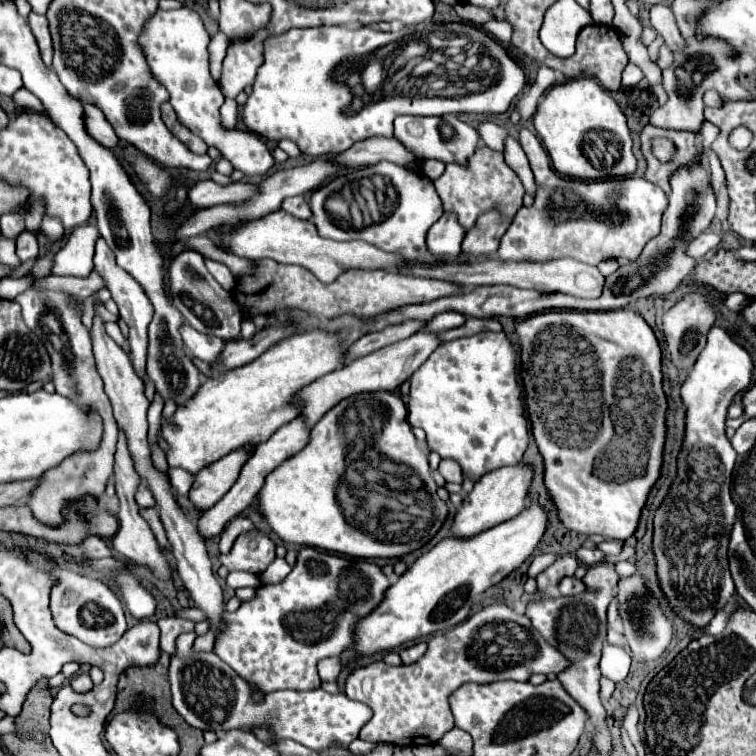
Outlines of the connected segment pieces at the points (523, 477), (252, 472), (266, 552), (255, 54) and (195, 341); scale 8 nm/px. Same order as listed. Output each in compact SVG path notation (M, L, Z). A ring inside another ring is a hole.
M524 464L498 468L490 474L484 474L484 478L480 478L474 484L472 492L464 496L462 506L456 510L452 526L450 526L450 536L454 536L454 538L474 538L480 532L486 532L492 526L498 526L502 522L518 516L526 506L530 480L532 480L532 472Z
M296 418L296 420L292 420L292 422L284 424L284 426L280 426L266 442L258 444L256 450L254 450L254 454L252 454L252 458L244 464L244 468L242 468L242 472L240 472L236 484L228 490L228 494L224 494L224 498L222 498L218 504L214 504L210 510L206 510L206 512L200 516L200 520L196 522L200 536L202 536L204 540L210 540L210 538L218 536L218 534L224 530L224 526L226 526L232 518L236 518L242 510L246 510L246 508L252 504L252 500L256 498L258 490L262 488L262 482L264 482L266 474L270 474L270 470L274 470L274 468L276 468L280 462L284 462L288 456L296 454L296 452L308 442L308 432L310 432L310 428L302 422L302 418Z
M248 532L238 536L228 554L220 554L218 560L222 566L232 570L244 570L260 574L276 558L274 542L264 532Z
M260 32L256 38L250 38L248 44L236 40L228 46L228 54L222 62L220 90L226 98L236 98L246 86L254 84L256 70L262 64L262 38L266 34Z
M184 322L180 326L180 336L182 336L186 348L190 350L190 354L208 362L208 364L216 362L220 350L224 348L224 342L220 338L210 338L208 334L200 334L188 322Z

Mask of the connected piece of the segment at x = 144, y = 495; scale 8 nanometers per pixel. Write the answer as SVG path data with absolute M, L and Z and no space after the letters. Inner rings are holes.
M142 482L142 486L138 488L138 494L136 494L136 504L140 506L140 508L150 508L150 506L154 506L156 502L154 502L154 496L152 496L152 492L148 490L148 486Z

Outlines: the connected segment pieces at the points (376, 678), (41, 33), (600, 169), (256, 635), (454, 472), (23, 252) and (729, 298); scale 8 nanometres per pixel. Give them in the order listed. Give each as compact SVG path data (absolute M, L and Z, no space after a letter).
M492 604L460 622L444 634L430 638L422 660L410 666L388 666L372 662L354 670L346 680L346 696L372 708L372 718L360 730L360 740L386 742L398 746L436 744L448 730L454 728L454 718L448 706L448 694L466 682L496 682L520 680L526 682L532 674L558 674L568 662L550 644L542 642L530 620L516 614L510 606Z
M30 12L28 24L30 24L30 30L32 30L38 46L40 46L40 54L42 54L44 64L50 66L50 62L52 62L52 40L50 40L50 32L48 32L48 22L46 22L46 18L40 16L40 14Z
M574 78L552 86L534 114L534 128L544 142L554 168L576 180L626 178L636 170L626 116L614 98L592 78Z
M304 546L298 552L296 566L282 582L258 586L256 596L248 602L242 602L238 612L234 614L226 612L228 628L216 642L214 652L226 664L230 664L244 680L254 682L264 692L276 692L284 688L314 690L320 686L316 662L326 656L340 656L352 644L350 626L354 624L354 618L360 618L362 614L374 610L374 606L382 600L382 594L386 592L388 586L390 580L384 576L380 566L376 566L370 560L334 556L326 554L324 550Z
M442 460L440 462L440 474L446 478L446 482L458 482L458 484L462 484L462 468L458 466L458 462L454 462L454 460Z
M24 230L18 238L16 238L16 254L22 262L38 256L38 242L36 242L36 236L28 230Z
M724 294L722 304L732 312L740 312L750 304L750 298L744 298L744 294Z

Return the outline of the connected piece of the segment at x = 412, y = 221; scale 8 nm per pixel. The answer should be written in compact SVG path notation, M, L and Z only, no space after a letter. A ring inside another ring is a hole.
M379 162L375 165L358 169L358 181L364 178L364 174L377 174L382 176L394 190L396 190L396 204L394 204L394 212L380 224L372 224L366 226L362 230L354 230L354 228L342 228L340 224L336 224L324 210L324 200L328 198L328 194L338 192L342 187L353 181L356 177L352 174L339 175L334 180L330 180L326 186L320 186L316 192L312 192L310 196L310 210L312 210L312 220L318 228L318 234L330 240L338 240L338 242L352 242L352 240L364 240L384 252L392 252L392 254L400 254L406 260L418 260L426 254L426 232L428 228L442 216L442 202L434 190L434 184L430 178L420 176L416 172L408 172L406 168L392 164L392 162Z

